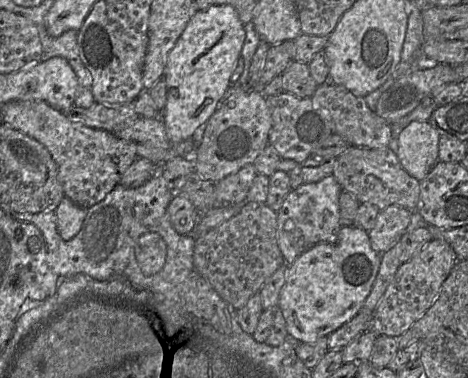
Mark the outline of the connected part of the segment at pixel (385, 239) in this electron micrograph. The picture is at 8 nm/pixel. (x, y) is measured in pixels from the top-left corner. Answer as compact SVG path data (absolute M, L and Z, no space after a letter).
M390 205L380 210L375 226L368 231L373 250L384 253L407 231L411 212L399 205Z

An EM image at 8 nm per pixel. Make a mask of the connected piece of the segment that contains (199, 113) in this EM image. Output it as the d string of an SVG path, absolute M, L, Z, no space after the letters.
M213 5L198 10L188 21L174 47L169 51L163 78L167 87L167 100L161 113L168 139L180 143L196 136L210 116L221 104L221 99L230 86L230 76L235 68L245 40L244 24L231 5Z

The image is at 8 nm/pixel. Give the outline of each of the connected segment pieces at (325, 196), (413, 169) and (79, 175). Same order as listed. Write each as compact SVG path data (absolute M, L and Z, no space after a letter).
M331 174L318 182L292 189L277 212L277 242L285 263L291 265L301 254L320 242L333 240L340 230L341 185Z
M413 121L398 136L396 155L402 167L418 181L438 162L439 138L429 121Z
M10 101L1 109L1 121L43 144L50 152L59 170L59 181L64 196L76 205L88 209L102 201L111 192L129 166L138 158L134 144L120 139L112 132L95 129L72 121L63 112L45 101Z

